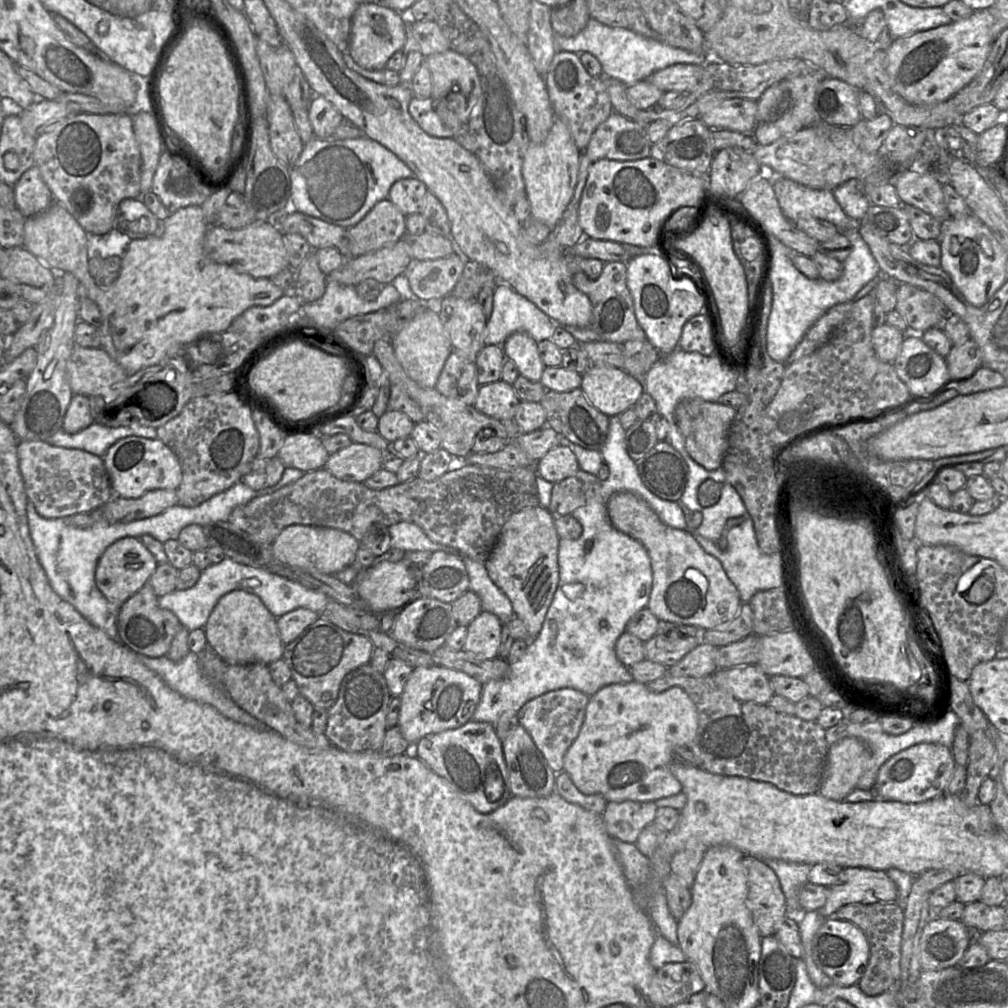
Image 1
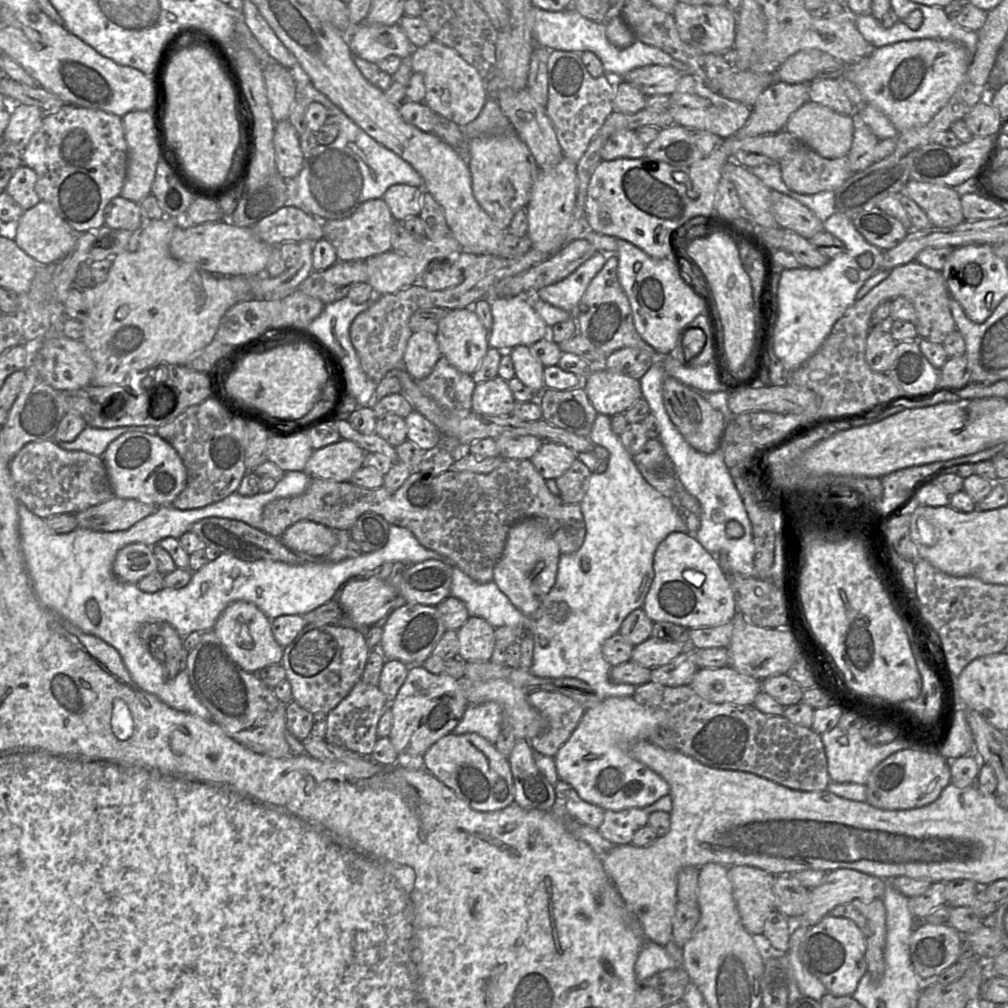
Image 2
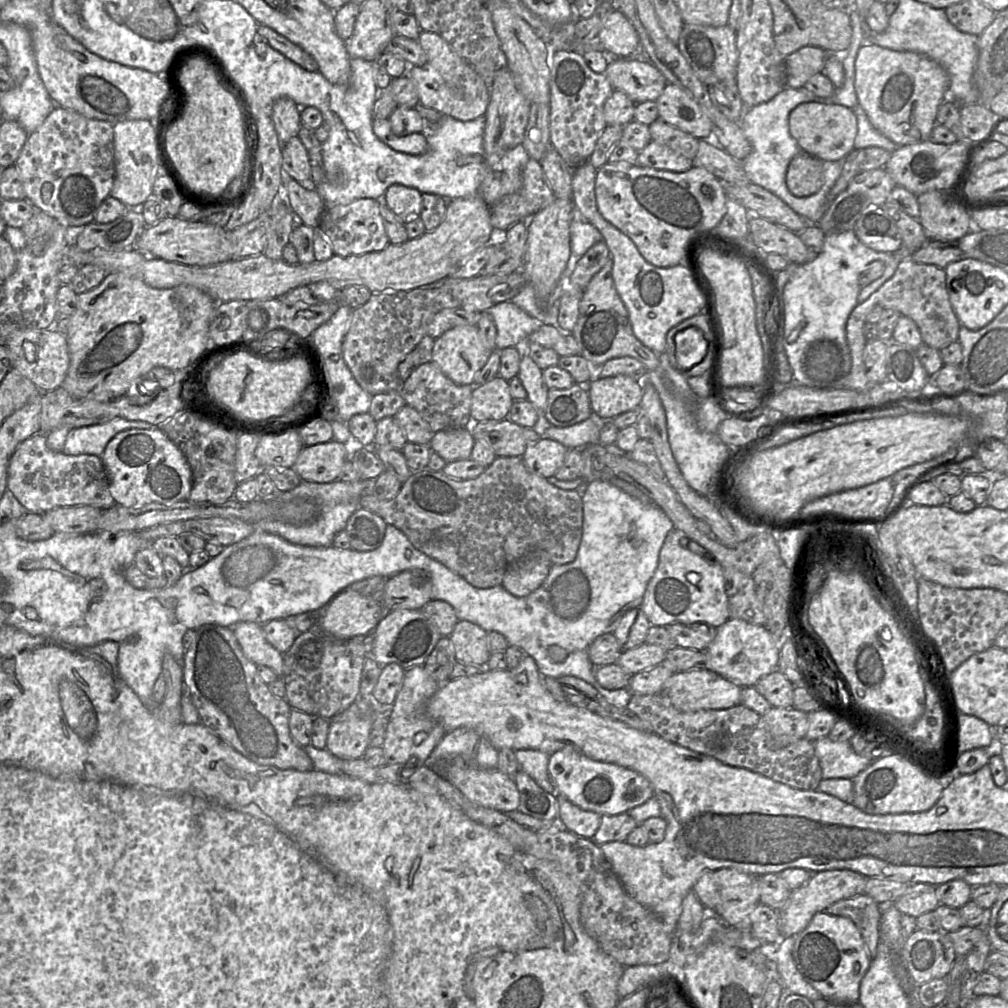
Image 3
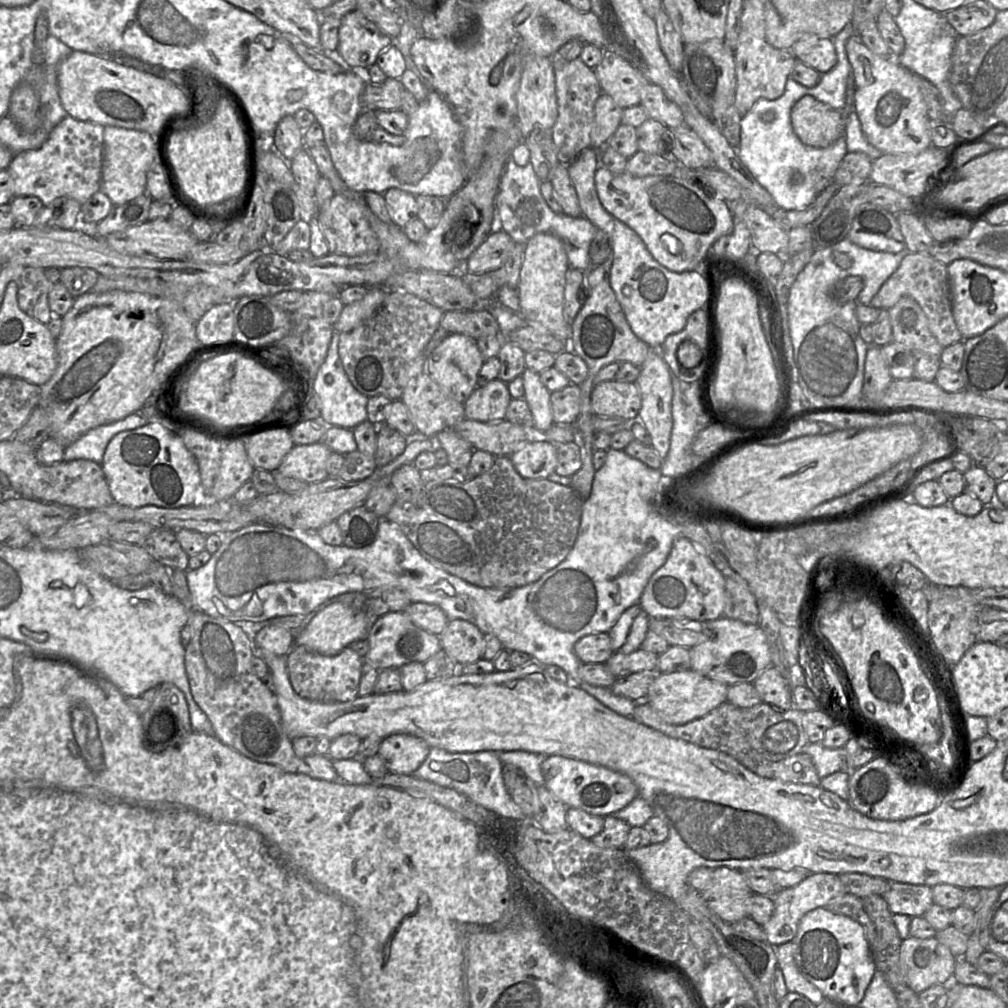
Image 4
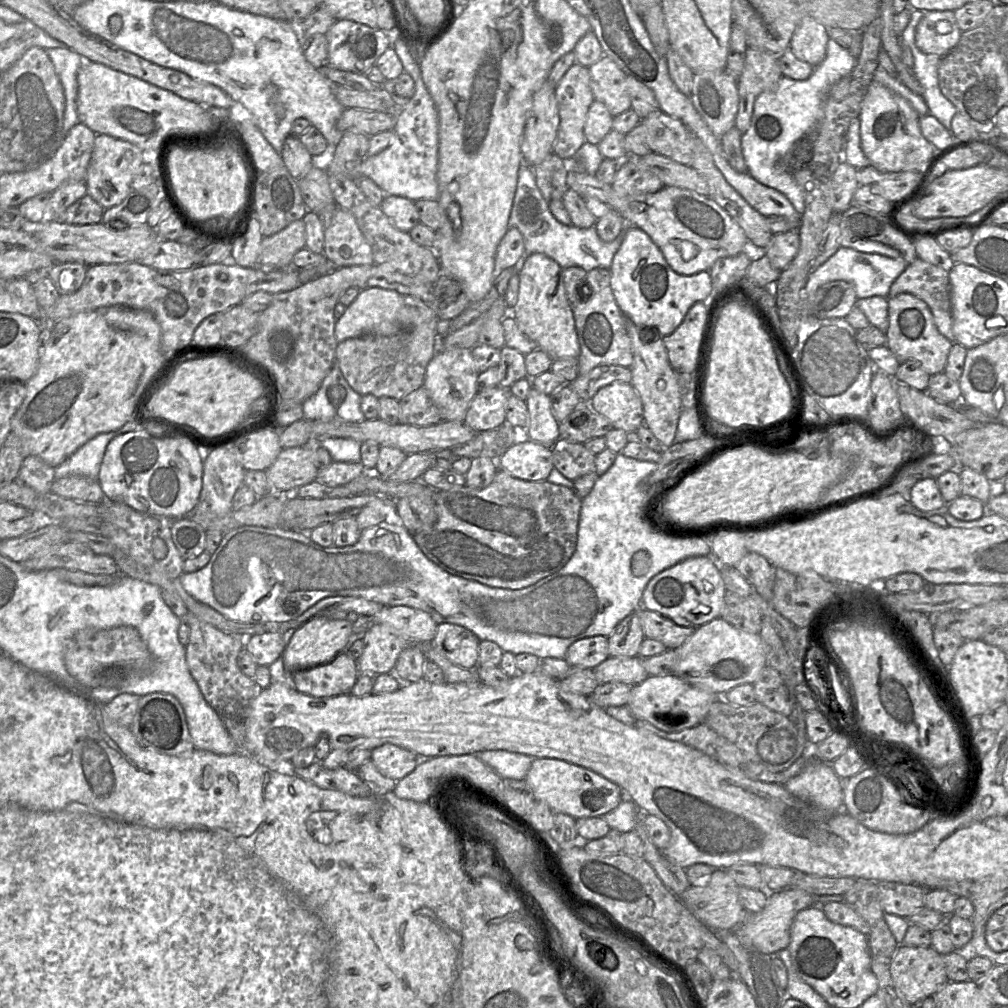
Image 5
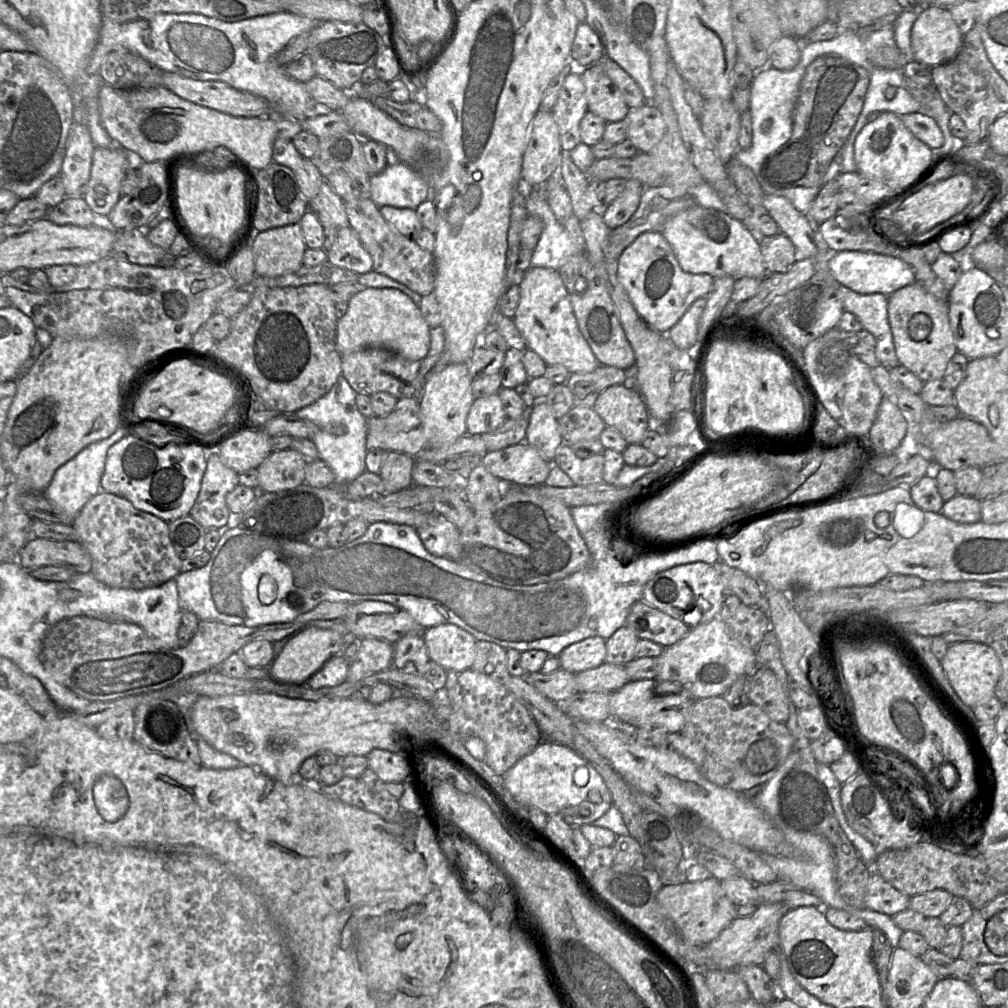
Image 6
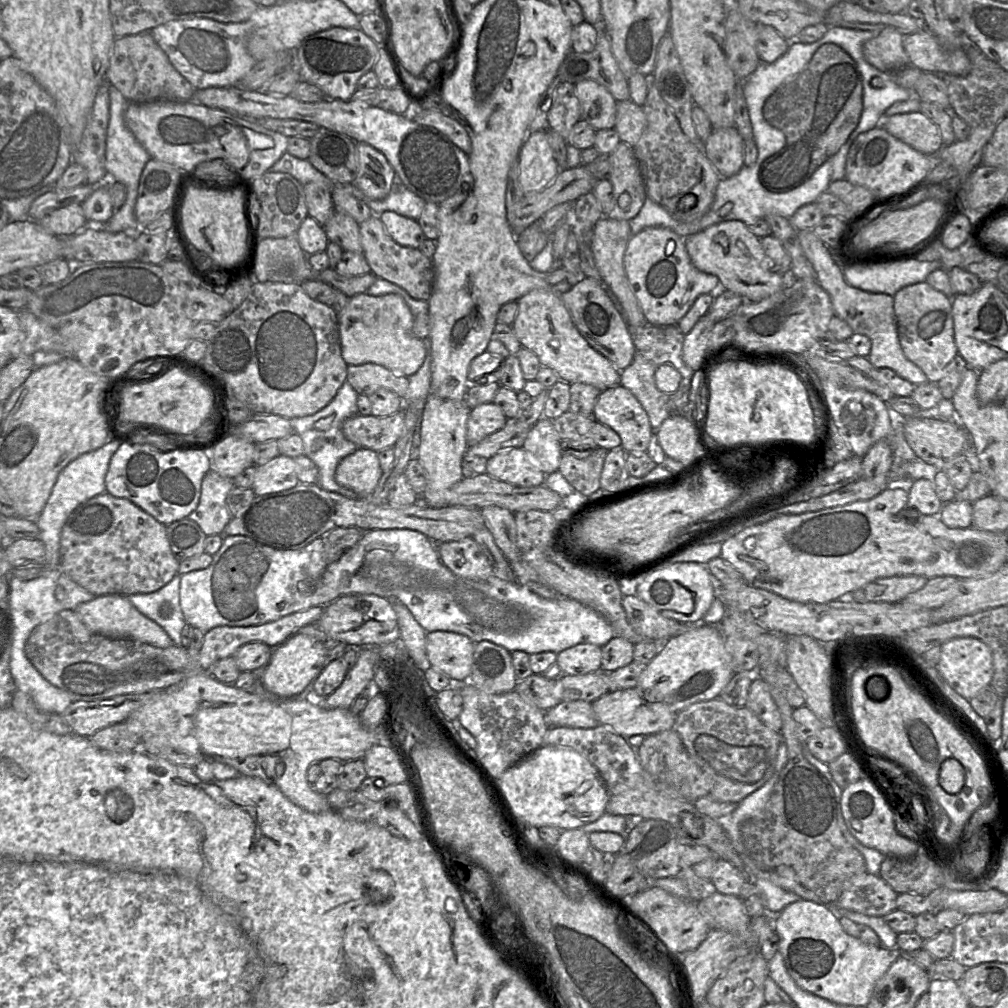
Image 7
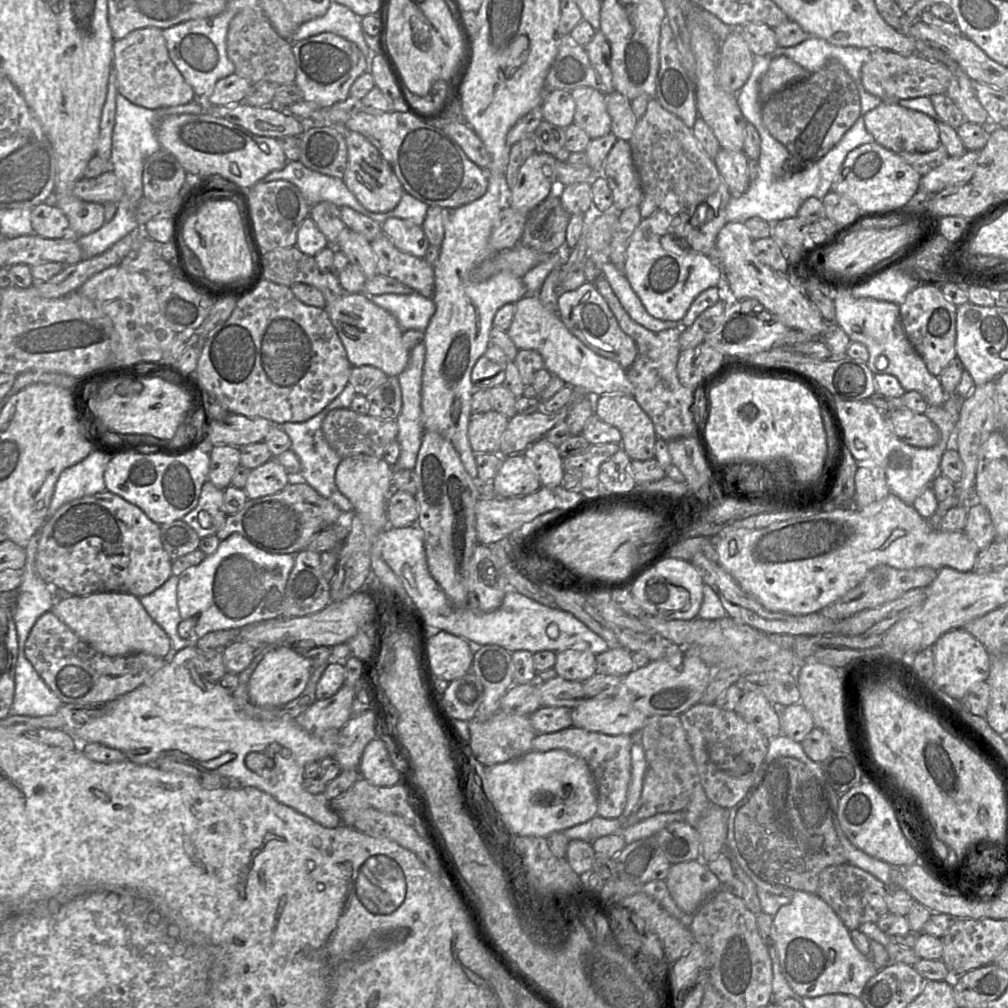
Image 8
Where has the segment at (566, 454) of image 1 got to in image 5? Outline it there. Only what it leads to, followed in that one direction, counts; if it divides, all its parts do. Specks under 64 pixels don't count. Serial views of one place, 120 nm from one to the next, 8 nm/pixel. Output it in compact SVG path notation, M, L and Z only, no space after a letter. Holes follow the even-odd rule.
M522 435L496 462L498 469L518 479L533 482L546 480L554 468L552 447L542 445Z

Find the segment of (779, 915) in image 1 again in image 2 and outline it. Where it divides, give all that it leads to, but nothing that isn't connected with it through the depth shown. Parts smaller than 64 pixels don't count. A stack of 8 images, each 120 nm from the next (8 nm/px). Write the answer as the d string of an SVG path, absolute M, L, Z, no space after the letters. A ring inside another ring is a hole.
M747 865L729 866L728 876L743 926L752 935L762 934L768 915L775 910L775 876Z

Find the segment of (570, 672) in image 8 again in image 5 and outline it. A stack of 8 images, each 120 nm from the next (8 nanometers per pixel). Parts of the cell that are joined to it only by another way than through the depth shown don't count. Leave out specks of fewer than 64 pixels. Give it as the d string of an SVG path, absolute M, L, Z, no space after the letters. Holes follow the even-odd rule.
M592 636L572 643L564 660L571 667L593 669L609 657L609 641L606 636Z

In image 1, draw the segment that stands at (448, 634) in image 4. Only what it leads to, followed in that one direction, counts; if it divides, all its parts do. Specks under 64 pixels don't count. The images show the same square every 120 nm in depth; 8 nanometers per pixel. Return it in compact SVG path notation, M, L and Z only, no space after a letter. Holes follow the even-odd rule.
M481 611L469 625L463 650L479 658L498 657L503 623L491 612Z

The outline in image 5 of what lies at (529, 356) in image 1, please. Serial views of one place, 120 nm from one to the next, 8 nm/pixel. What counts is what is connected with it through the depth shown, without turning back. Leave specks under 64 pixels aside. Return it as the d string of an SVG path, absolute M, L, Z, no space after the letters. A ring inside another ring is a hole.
M532 387L526 404L529 414L526 437L542 445L552 447L560 438L560 422L552 411L549 395Z

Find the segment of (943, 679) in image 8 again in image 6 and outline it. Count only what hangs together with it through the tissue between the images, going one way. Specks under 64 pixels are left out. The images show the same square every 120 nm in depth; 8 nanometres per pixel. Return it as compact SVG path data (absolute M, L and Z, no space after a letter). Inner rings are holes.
M959 642L950 644L941 661L945 674L962 702L970 708L975 708L980 702L985 702L994 696L995 687L1002 674L1002 666L996 651L990 646L979 642Z

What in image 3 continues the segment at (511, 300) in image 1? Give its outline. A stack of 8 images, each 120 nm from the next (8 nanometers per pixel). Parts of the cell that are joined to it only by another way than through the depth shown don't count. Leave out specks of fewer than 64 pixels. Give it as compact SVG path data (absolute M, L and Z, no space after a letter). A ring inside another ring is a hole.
M511 301L488 311L496 326L496 349L525 346L528 336L542 324Z

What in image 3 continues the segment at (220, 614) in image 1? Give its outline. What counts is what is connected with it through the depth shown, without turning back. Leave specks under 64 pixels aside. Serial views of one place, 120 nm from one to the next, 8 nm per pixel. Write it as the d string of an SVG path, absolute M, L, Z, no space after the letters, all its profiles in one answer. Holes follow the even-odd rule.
M240 622L232 627L244 655L256 665L267 666L282 677L283 654L265 638L262 625L255 622Z

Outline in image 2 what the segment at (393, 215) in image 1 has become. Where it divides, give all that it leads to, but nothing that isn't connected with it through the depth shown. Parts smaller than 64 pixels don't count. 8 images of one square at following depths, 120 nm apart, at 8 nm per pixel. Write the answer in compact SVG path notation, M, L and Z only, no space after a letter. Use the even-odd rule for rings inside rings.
M383 198L362 203L349 217L323 222L323 234L335 248L339 261L366 260L367 258L392 250L391 234L395 222Z

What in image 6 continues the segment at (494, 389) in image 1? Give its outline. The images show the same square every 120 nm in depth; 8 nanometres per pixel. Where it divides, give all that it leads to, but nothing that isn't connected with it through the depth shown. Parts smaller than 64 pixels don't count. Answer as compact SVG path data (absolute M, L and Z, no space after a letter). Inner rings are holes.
M498 393L475 398L466 418L466 434L481 435L494 431L506 419Z

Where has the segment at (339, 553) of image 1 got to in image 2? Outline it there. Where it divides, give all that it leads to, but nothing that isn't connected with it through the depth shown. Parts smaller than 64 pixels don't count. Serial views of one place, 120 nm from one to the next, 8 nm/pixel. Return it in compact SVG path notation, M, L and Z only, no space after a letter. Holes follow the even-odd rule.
M309 520L297 521L279 539L292 551L302 551L314 556L327 554L337 543L333 529Z

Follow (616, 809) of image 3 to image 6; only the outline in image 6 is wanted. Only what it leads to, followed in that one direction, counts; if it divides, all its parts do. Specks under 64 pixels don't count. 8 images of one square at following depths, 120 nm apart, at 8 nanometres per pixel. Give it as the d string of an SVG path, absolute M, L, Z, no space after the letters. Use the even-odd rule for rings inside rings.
M547 739L502 776L502 786L520 804L534 806L548 816L561 816L571 826L591 824L613 805L610 791L596 768L573 749ZM582 767L589 773L585 786L577 785L573 779L575 771Z

